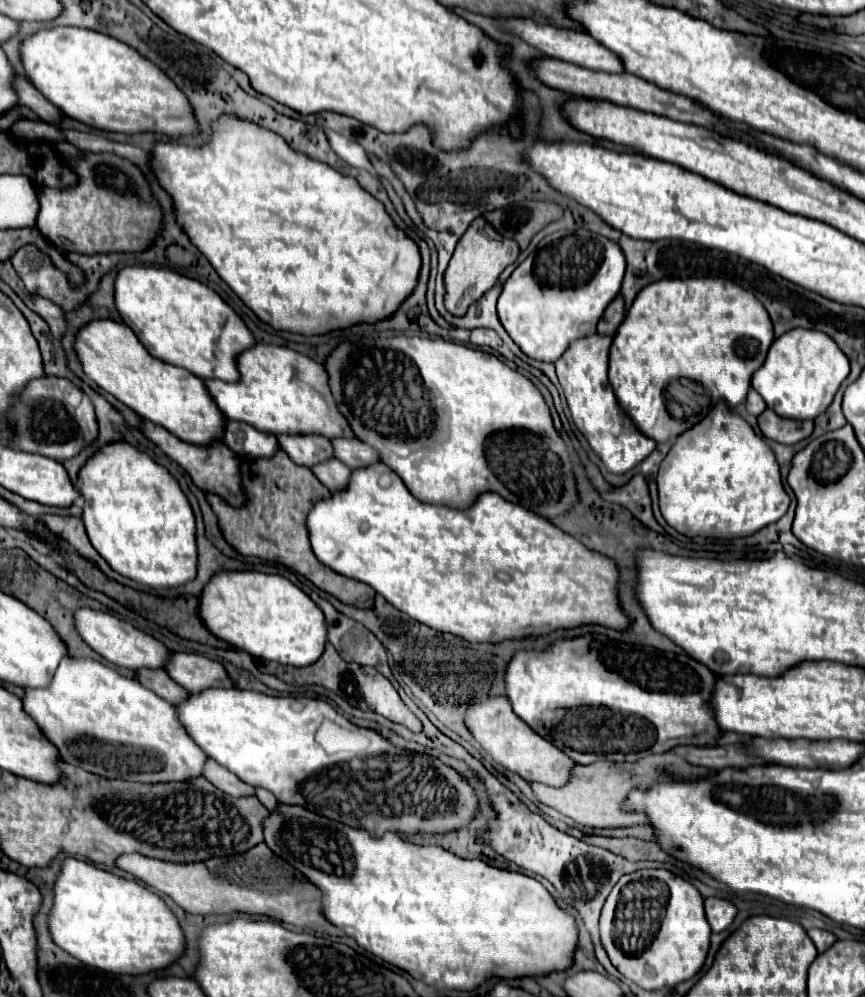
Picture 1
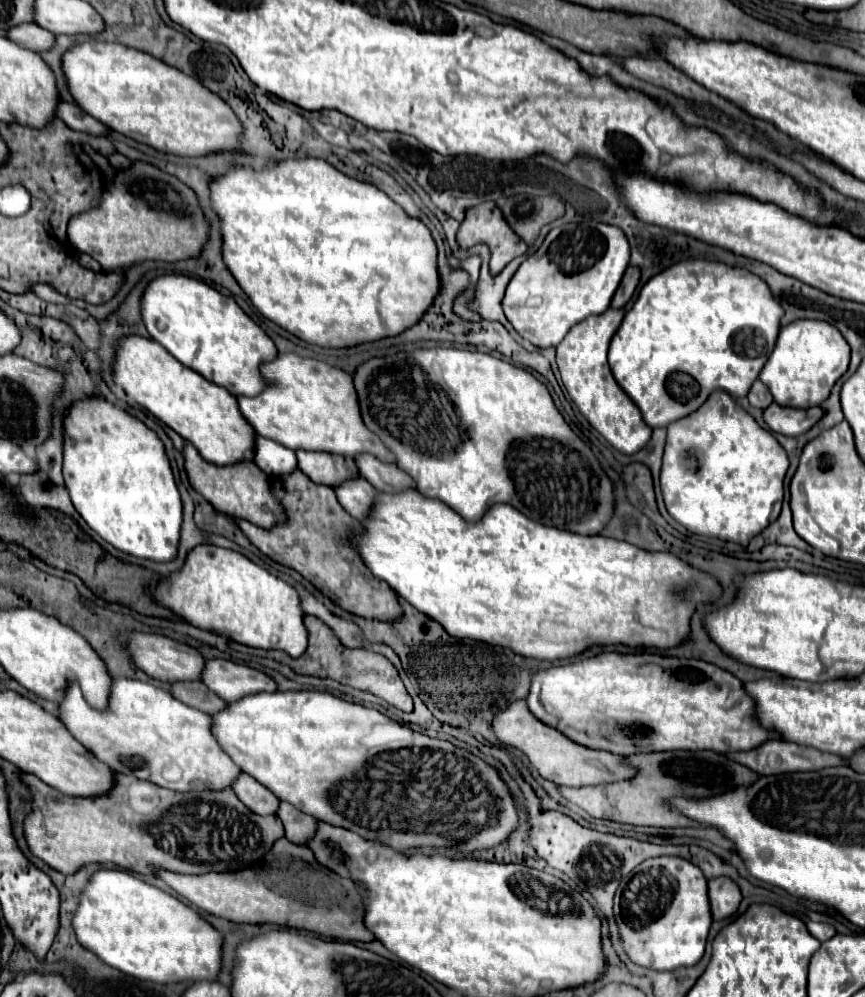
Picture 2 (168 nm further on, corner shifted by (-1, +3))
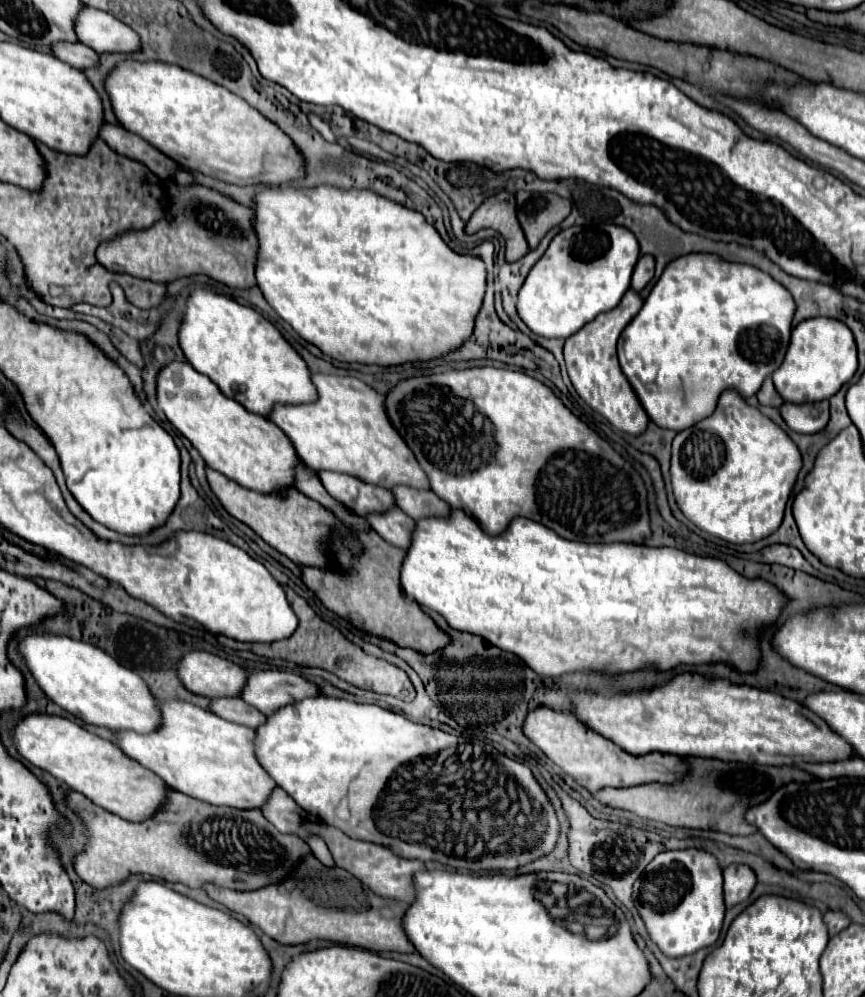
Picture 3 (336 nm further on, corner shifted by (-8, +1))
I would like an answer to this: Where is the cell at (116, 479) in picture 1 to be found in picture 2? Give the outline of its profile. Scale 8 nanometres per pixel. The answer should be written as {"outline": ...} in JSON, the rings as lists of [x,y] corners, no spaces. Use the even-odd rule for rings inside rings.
{"outline":[[[104,399],[76,403],[64,425],[64,481],[82,519],[122,553],[156,563],[172,561],[180,545],[182,501],[156,433]]]}

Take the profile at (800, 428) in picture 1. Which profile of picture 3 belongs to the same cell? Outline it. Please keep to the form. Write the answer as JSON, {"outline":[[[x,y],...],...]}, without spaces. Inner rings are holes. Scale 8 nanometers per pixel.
{"outline":[[[829,401],[817,403],[783,403],[781,417],[797,433],[817,433],[829,421]]]}

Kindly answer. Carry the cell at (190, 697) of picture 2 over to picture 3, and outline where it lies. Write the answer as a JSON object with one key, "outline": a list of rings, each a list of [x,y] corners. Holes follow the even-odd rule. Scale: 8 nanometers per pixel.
{"outline":[[[223,697],[223,699],[211,699],[211,711],[215,711],[219,717],[257,729],[265,723],[265,715],[259,713],[259,709],[251,709],[243,699],[237,697]]]}

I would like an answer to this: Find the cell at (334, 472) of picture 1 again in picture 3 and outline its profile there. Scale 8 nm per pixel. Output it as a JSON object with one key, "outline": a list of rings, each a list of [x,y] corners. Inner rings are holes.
{"outline":[[[393,507],[383,515],[369,515],[367,521],[387,543],[401,547],[405,551],[409,549],[415,531],[415,519],[405,515],[399,507]]]}

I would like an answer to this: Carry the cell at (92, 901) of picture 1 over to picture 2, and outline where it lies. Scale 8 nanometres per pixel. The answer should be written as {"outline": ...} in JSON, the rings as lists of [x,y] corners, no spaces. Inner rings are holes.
{"outline":[[[100,869],[90,875],[72,917],[72,929],[84,949],[142,981],[212,981],[220,971],[220,933],[192,907],[120,869]]]}

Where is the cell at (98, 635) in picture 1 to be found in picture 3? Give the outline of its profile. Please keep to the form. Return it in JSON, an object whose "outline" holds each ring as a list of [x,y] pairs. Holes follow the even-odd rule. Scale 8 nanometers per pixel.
{"outline":[[[191,651],[187,653],[181,661],[179,661],[179,679],[183,681],[183,685],[203,697],[209,699],[219,699],[219,697],[239,697],[239,689],[243,689],[243,685],[247,685],[247,671],[227,659],[221,659],[217,655],[205,653],[205,651]]]}

